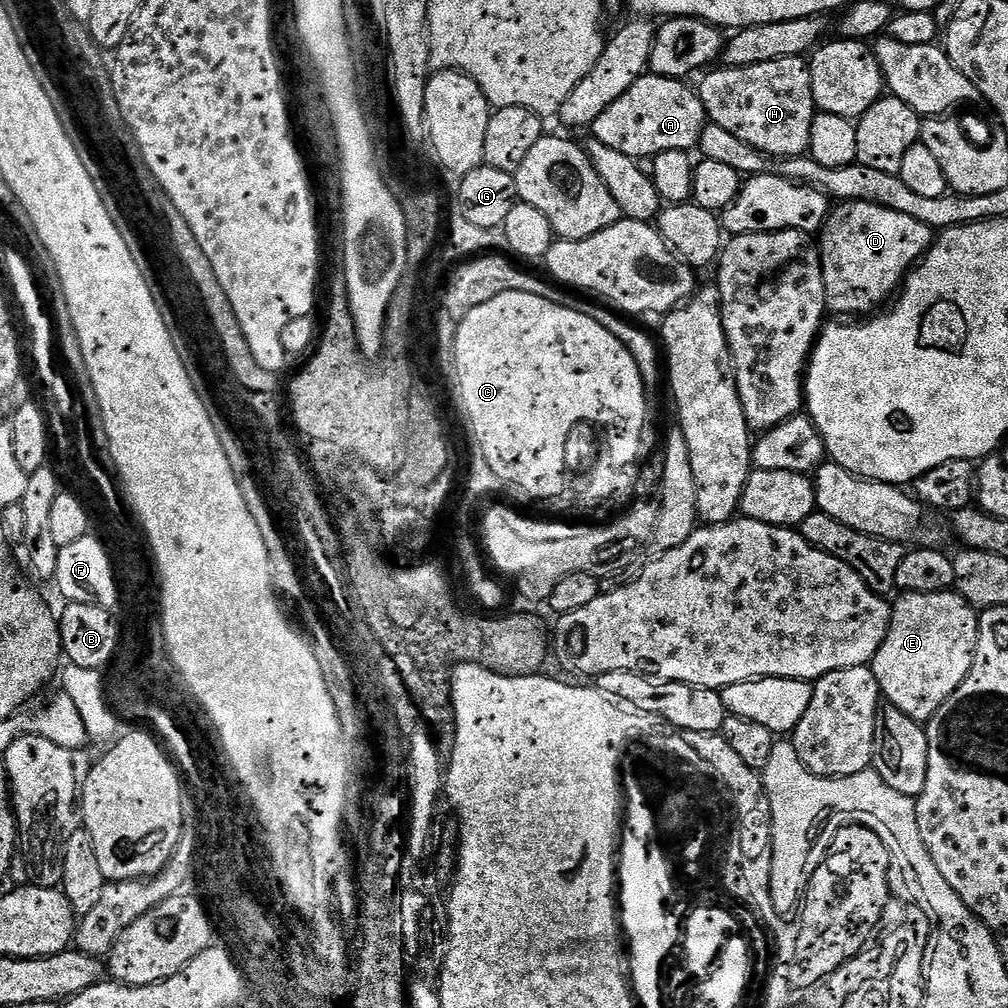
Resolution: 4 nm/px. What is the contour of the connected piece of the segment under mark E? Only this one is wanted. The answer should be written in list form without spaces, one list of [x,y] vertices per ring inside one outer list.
[[[955,590],[934,594],[906,592],[897,595],[892,604],[892,621],[886,634],[886,642],[882,642],[870,665],[874,678],[878,678],[881,697],[891,707],[902,710],[902,714],[910,718],[921,722],[931,720],[942,702],[946,702],[946,698],[950,698],[950,694],[954,694],[954,690],[958,690],[958,686],[962,686],[962,682],[970,674],[979,633],[980,617],[977,609],[964,601]]]

